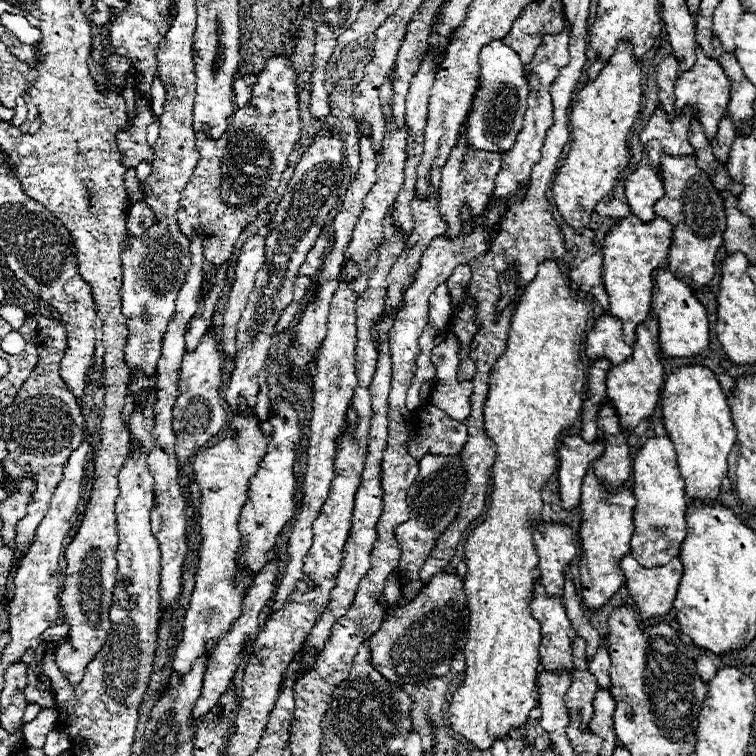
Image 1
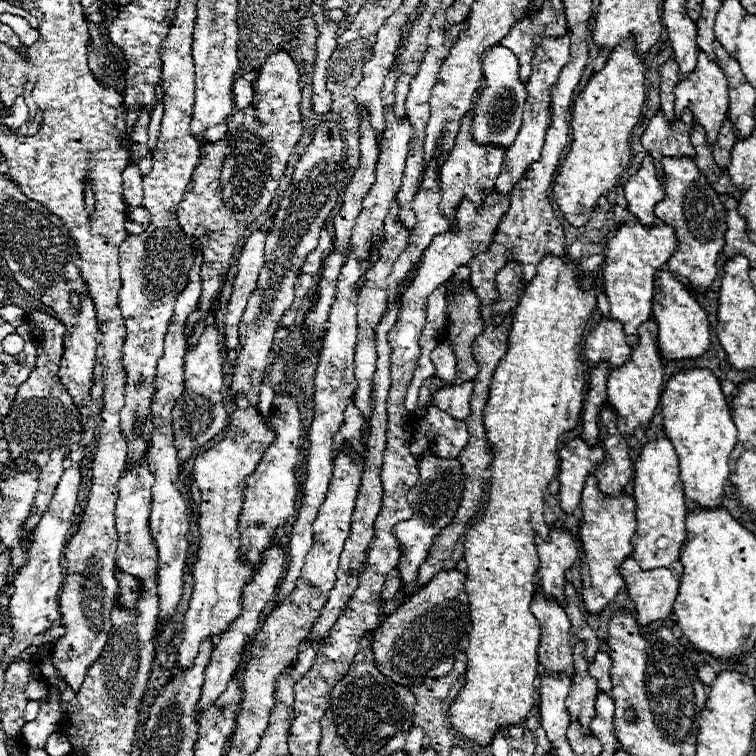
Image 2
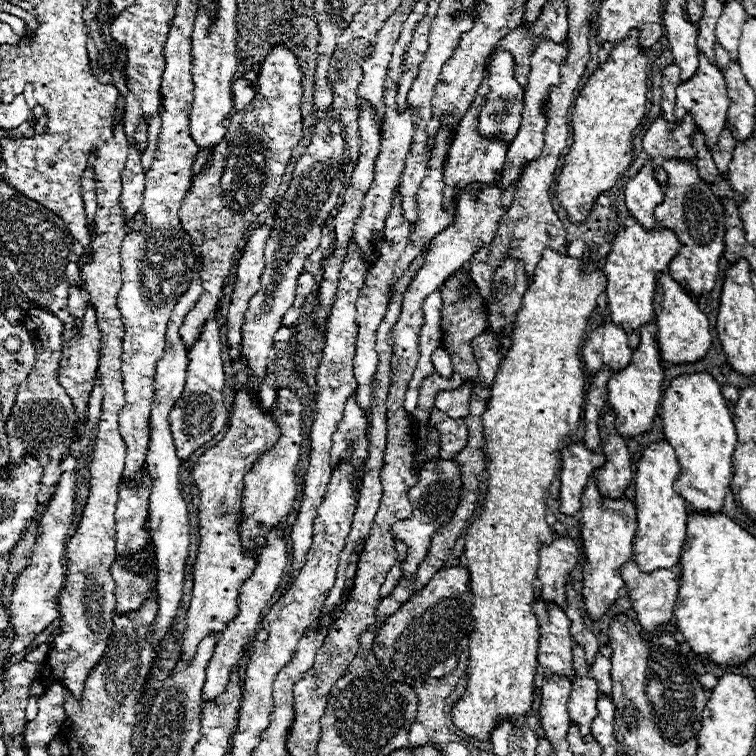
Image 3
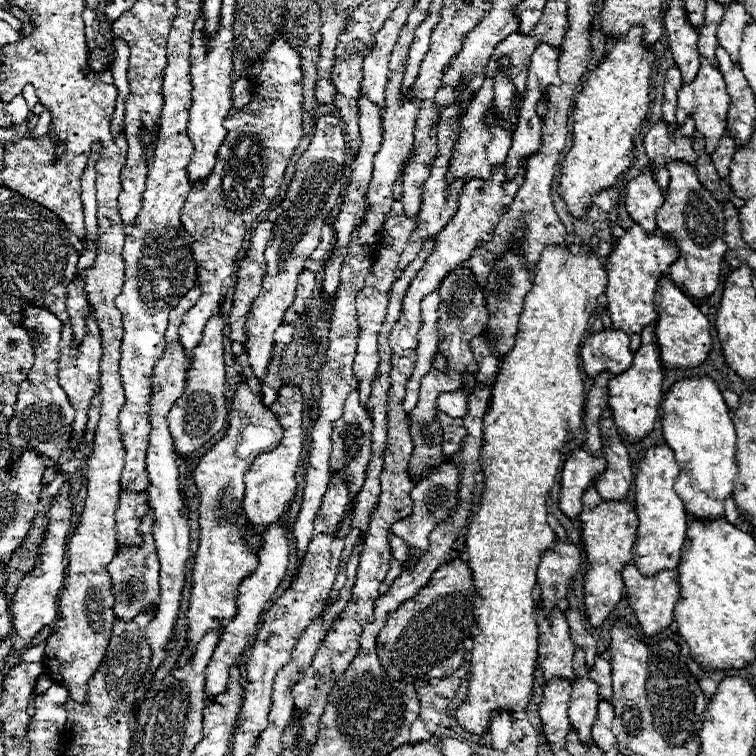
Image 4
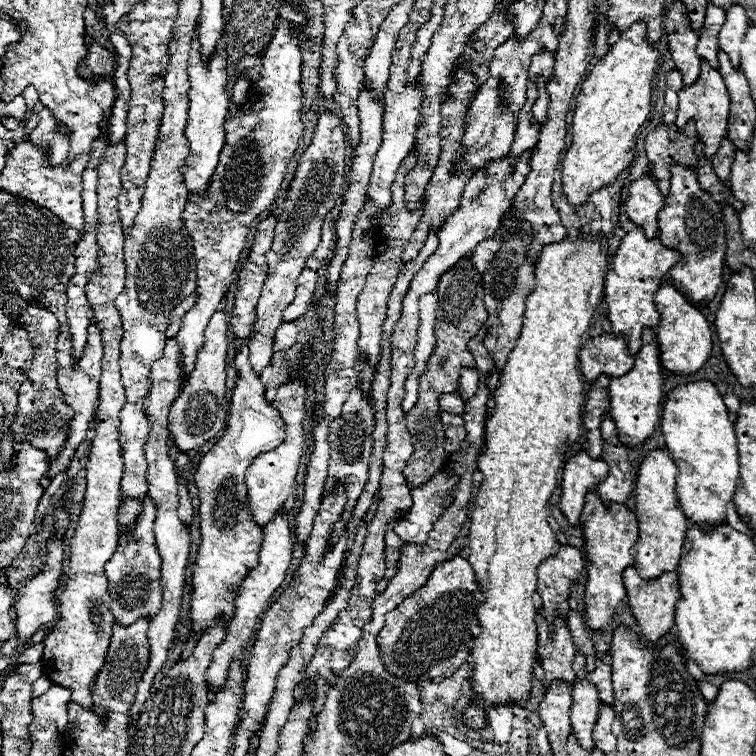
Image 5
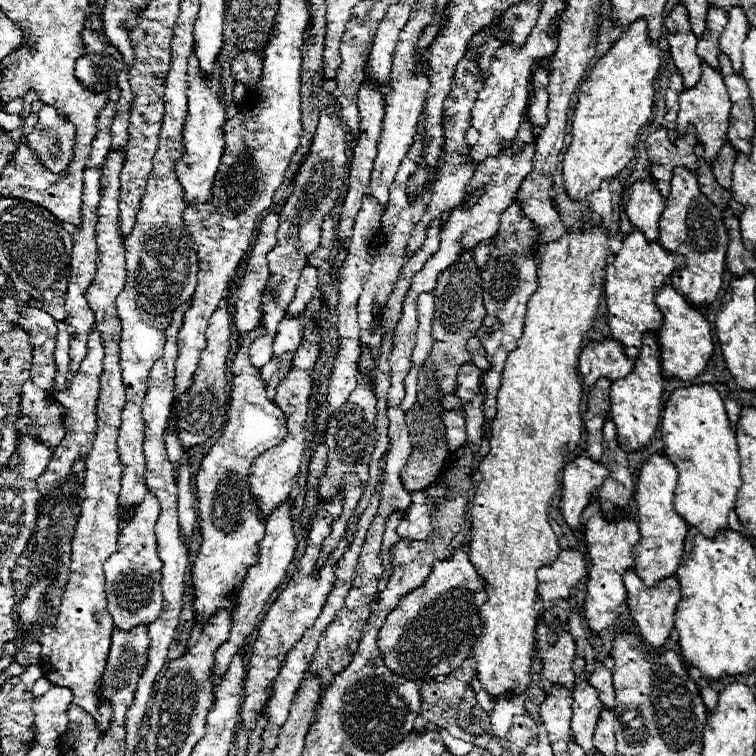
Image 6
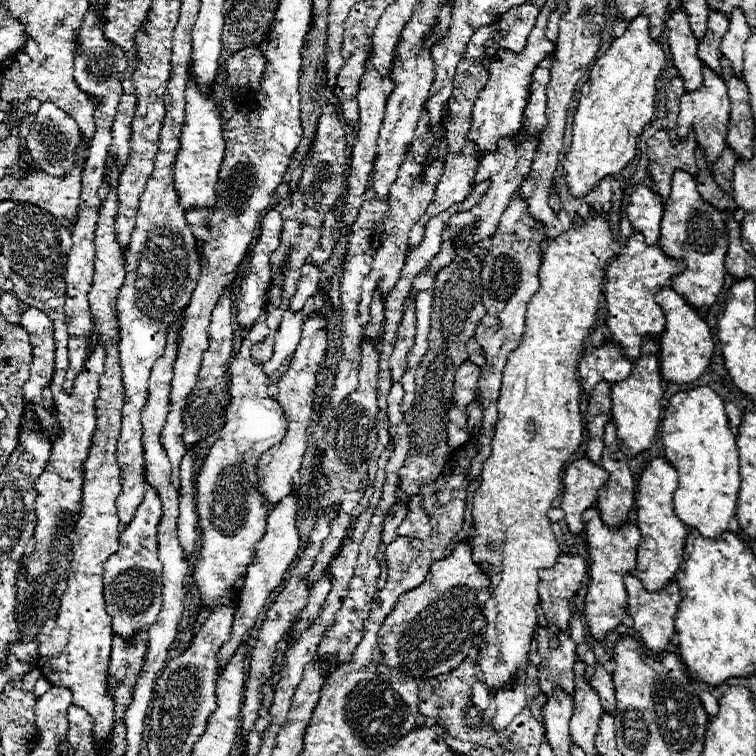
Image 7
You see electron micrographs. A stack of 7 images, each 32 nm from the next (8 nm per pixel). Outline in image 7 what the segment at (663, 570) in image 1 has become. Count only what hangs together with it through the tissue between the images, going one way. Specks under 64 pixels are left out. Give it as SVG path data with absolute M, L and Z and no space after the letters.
M626 574L624 576L624 586L626 586L626 592L628 592L628 614L634 620L634 630L638 632L640 640L644 642L644 646L648 650L664 652L668 642L670 642L670 636L674 634L674 618L676 618L678 604L682 600L678 584L668 582L666 588L662 588L660 592L648 592L648 590L644 590L642 582L636 576Z

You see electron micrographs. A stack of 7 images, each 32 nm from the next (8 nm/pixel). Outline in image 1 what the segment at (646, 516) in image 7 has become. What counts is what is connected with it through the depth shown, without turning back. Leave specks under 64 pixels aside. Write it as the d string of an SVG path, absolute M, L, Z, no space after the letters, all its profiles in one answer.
M668 436L650 438L634 458L634 534L632 534L632 556L646 568L668 564L668 560L680 554L680 544L686 538L686 494L684 480L680 478L676 452Z

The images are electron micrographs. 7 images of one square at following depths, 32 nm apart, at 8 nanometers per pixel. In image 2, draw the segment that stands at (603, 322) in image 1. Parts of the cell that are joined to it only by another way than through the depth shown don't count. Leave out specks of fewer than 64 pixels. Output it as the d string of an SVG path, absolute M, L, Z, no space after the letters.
M602 320L584 342L584 358L590 368L600 362L608 362L612 368L620 368L632 356L632 348L626 344L626 336L620 322Z

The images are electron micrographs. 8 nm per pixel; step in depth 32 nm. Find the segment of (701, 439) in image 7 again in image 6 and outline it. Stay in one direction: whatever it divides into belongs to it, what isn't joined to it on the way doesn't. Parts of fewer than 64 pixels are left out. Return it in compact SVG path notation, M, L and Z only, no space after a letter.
M710 384L678 388L670 394L664 406L660 432L664 440L664 454L678 468L678 486L674 494L676 512L688 522L688 526L698 528L704 536L716 536L716 532L728 528L728 514L730 510L734 510L736 494L740 488L740 458L738 458L736 434L728 420L724 400Z

